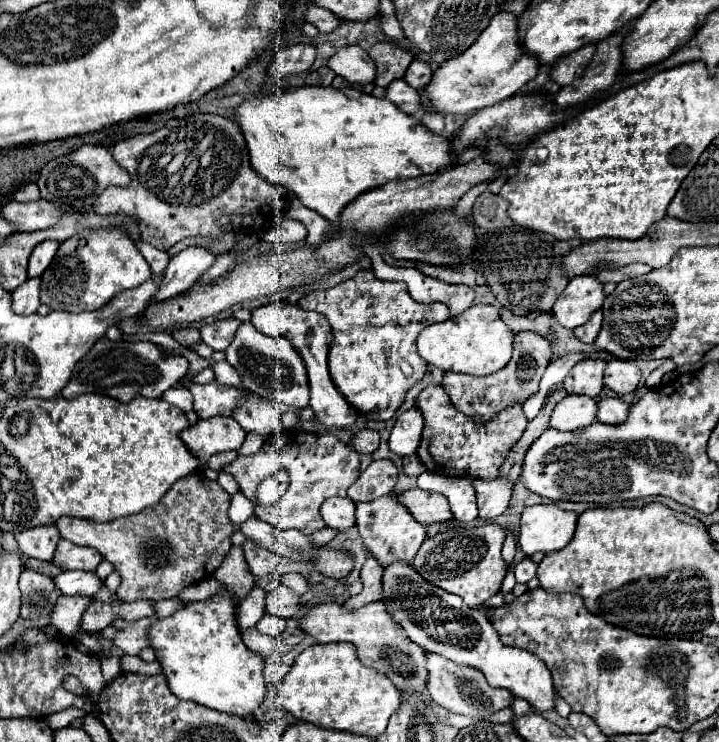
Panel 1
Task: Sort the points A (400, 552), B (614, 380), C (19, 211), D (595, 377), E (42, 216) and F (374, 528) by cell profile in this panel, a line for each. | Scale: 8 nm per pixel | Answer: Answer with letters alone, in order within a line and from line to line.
A F
B
C E
D

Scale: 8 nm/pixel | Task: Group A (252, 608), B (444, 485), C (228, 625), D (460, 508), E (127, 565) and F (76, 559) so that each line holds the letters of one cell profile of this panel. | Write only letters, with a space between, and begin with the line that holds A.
A
B D
C
E
F

